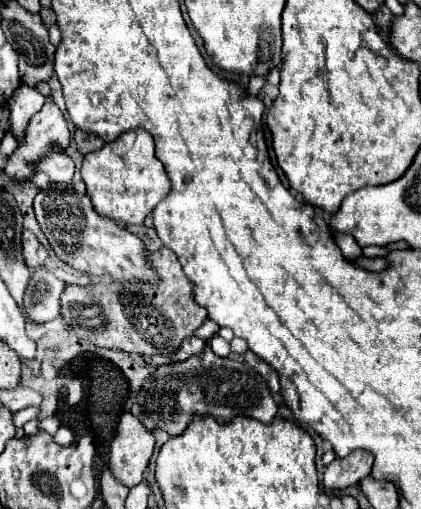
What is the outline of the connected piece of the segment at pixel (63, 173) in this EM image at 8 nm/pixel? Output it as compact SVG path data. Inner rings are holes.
M61 150L47 152L41 158L41 162L37 162L37 166L33 166L33 168L35 168L35 174L39 174L39 172L47 174L51 182L66 184L71 182L75 171L73 161Z

